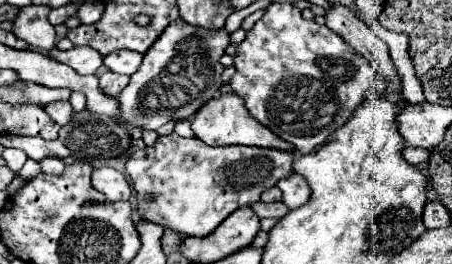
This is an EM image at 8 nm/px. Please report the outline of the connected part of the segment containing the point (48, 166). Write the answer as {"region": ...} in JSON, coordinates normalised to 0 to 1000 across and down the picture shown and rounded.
{"region":[[[100,598],[100,606],[91,606],[91,644],[100,659],[131,667],[131,659],[139,659],[139,636],[144,636],[144,614],[131,606],[131,598]]]}

